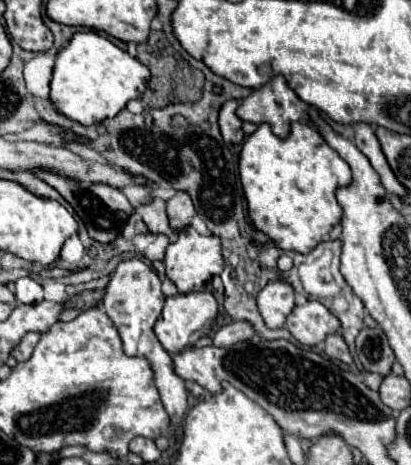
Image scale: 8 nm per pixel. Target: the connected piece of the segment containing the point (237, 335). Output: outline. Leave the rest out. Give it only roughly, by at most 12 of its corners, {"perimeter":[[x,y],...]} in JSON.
{"perimeter":[[230,322],[214,334],[214,346],[232,346],[254,336],[248,322]]}

